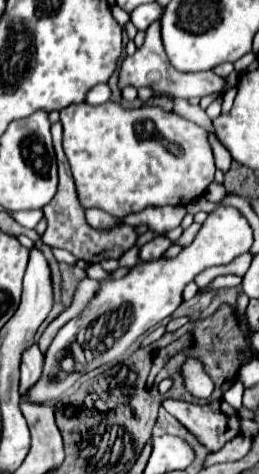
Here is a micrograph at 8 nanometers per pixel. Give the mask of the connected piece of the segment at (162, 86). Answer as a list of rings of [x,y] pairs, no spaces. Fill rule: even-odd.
[[[153,22],[147,32],[145,32],[145,42],[141,48],[137,48],[137,52],[133,56],[129,56],[127,60],[123,60],[121,64],[121,78],[119,78],[119,86],[125,88],[127,84],[139,88],[139,86],[149,86],[153,88],[155,94],[159,96],[169,96],[169,98],[203,98],[203,96],[215,96],[215,98],[223,98],[225,90],[227,90],[227,80],[217,76],[215,72],[205,72],[205,74],[181,74],[177,72],[171,64],[169,58],[163,50],[163,42],[161,42],[161,34],[159,34],[159,22]]]

